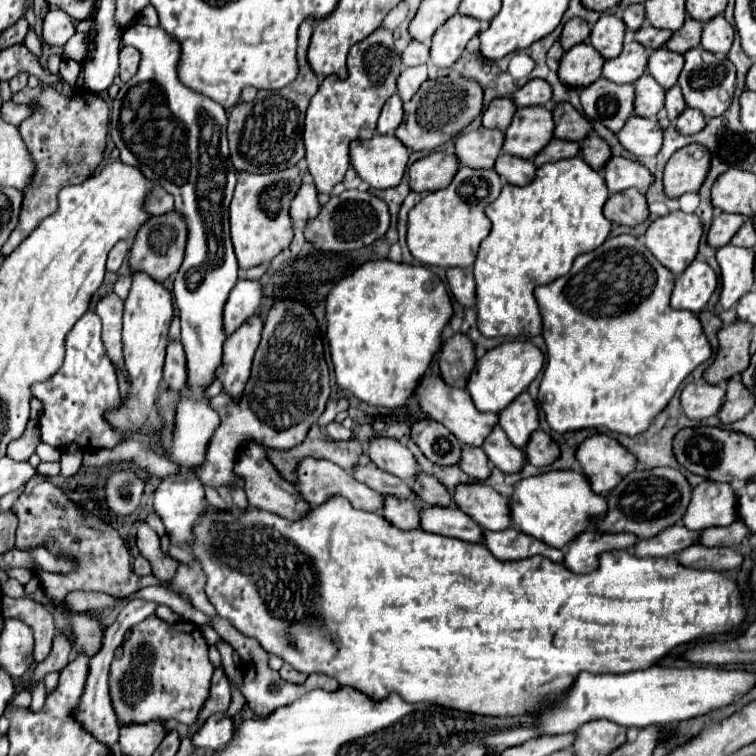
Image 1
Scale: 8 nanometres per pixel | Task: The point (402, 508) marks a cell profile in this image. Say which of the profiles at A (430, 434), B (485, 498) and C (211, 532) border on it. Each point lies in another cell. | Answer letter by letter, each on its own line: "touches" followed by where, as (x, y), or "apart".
A: apart
B: apart
C: touches (396, 526)

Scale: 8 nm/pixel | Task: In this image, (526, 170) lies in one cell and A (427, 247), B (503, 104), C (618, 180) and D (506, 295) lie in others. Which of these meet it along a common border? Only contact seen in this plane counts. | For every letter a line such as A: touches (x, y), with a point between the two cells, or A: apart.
A: touches (498, 175)
B: apart
C: apart
D: touches (522, 185)

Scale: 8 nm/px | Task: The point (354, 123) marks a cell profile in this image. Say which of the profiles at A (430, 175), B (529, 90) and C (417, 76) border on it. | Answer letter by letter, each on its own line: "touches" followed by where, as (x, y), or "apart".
A: apart
B: apart
C: touches (396, 79)

